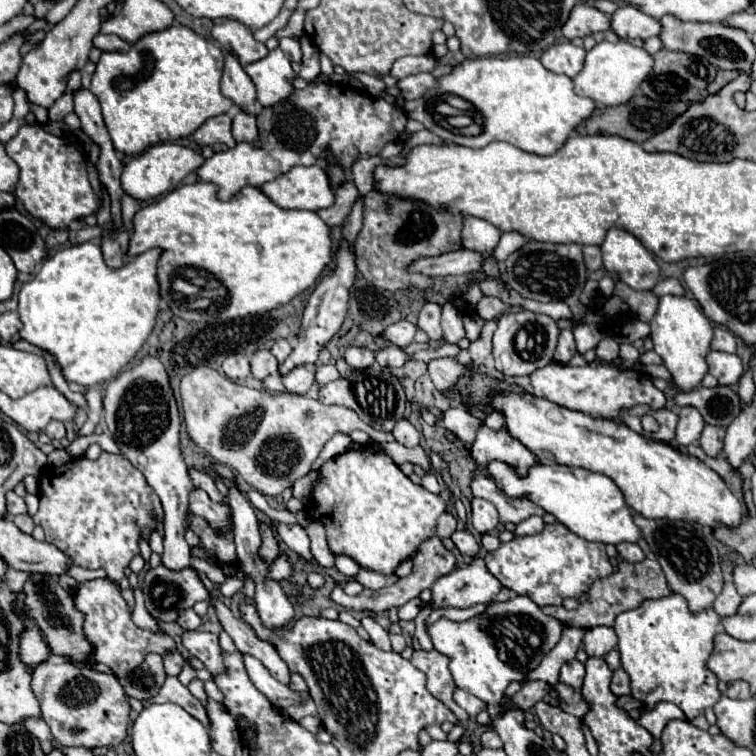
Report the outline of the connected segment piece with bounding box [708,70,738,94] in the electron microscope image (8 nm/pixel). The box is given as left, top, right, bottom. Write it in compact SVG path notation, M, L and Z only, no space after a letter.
M720 70L718 72L718 76L708 84L708 88L710 88L710 94L714 94L714 92L718 92L718 88L722 88L724 84L728 84L732 78L736 78L738 76L738 72L736 70Z

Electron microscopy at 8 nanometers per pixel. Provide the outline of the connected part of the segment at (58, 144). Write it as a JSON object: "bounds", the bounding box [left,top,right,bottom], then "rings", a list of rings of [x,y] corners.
{"bounds":[6,124,100,228],"rings":[[[38,124],[22,126],[20,132],[6,142],[6,152],[20,168],[16,196],[34,218],[46,222],[50,228],[68,228],[72,220],[86,218],[100,208],[100,200],[88,182],[84,156],[68,138],[52,136]]]}

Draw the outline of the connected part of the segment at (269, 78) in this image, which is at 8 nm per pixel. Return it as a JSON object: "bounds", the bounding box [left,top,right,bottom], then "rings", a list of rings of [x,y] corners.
{"bounds":[244,48,296,106],"rings":[[[280,48],[272,50],[266,58],[244,66],[244,70],[256,84],[256,100],[262,106],[274,106],[274,102],[280,102],[290,90],[294,90],[292,82],[296,74]]]}

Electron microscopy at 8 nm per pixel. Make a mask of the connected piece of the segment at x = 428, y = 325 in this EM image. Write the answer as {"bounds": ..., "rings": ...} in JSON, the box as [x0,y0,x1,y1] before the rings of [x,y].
{"bounds":[418,302,442,340],"rings":[[[426,302],[418,316],[418,328],[422,328],[430,340],[442,340],[442,328],[440,328],[440,312],[442,306],[436,302]]]}

